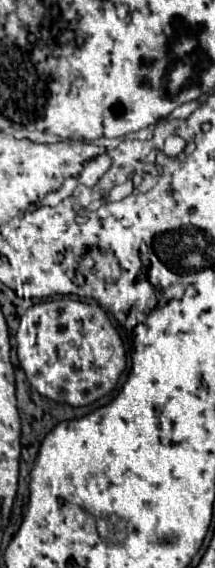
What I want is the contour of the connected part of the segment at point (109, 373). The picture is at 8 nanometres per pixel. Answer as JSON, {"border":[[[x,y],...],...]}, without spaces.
{"border":[[[58,299],[32,305],[20,321],[18,359],[30,385],[44,397],[72,407],[84,407],[110,393],[126,369],[120,335],[96,303]]]}

